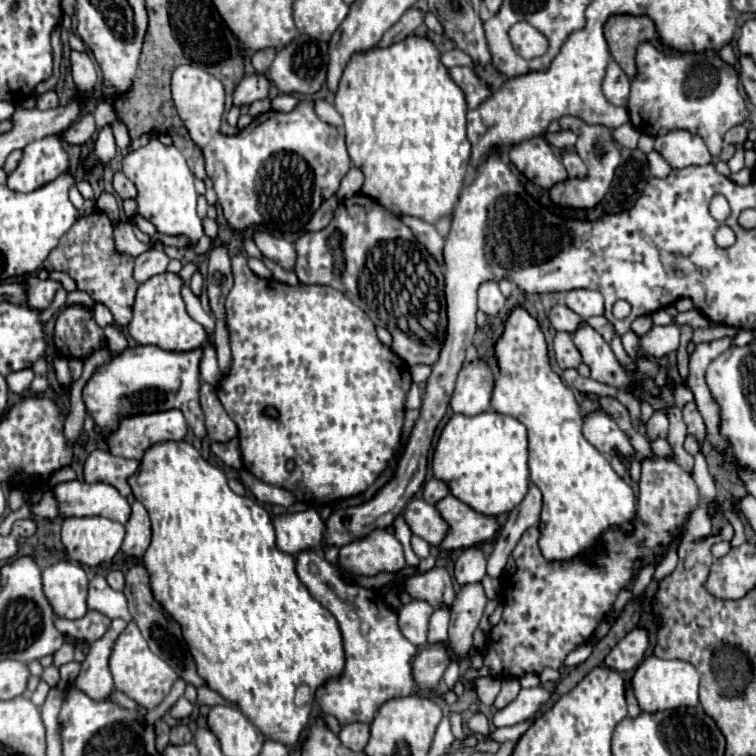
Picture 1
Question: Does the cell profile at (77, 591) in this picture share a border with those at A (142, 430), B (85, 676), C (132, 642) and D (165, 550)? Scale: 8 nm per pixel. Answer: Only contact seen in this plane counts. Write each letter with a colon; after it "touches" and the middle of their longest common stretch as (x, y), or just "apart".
A: apart
B: apart
C: apart
D: apart

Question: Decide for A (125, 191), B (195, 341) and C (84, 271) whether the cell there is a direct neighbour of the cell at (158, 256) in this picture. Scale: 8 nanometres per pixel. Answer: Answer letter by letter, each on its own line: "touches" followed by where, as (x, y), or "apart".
A: apart
B: touches (153, 275)
C: touches (132, 273)

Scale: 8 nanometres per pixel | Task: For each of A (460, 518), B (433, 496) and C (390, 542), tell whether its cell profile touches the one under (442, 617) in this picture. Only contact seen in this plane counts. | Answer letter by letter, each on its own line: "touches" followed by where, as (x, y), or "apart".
A: apart
B: apart
C: apart

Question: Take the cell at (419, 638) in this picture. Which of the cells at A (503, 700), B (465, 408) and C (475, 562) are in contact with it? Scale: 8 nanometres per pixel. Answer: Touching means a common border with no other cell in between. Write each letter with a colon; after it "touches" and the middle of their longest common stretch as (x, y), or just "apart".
A: apart
B: apart
C: apart

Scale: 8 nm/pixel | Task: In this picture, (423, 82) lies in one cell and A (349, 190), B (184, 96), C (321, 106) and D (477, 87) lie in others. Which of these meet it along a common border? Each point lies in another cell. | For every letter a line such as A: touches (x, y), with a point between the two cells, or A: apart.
A: touches (363, 176)
B: touches (345, 146)
C: touches (338, 113)
D: touches (458, 87)

